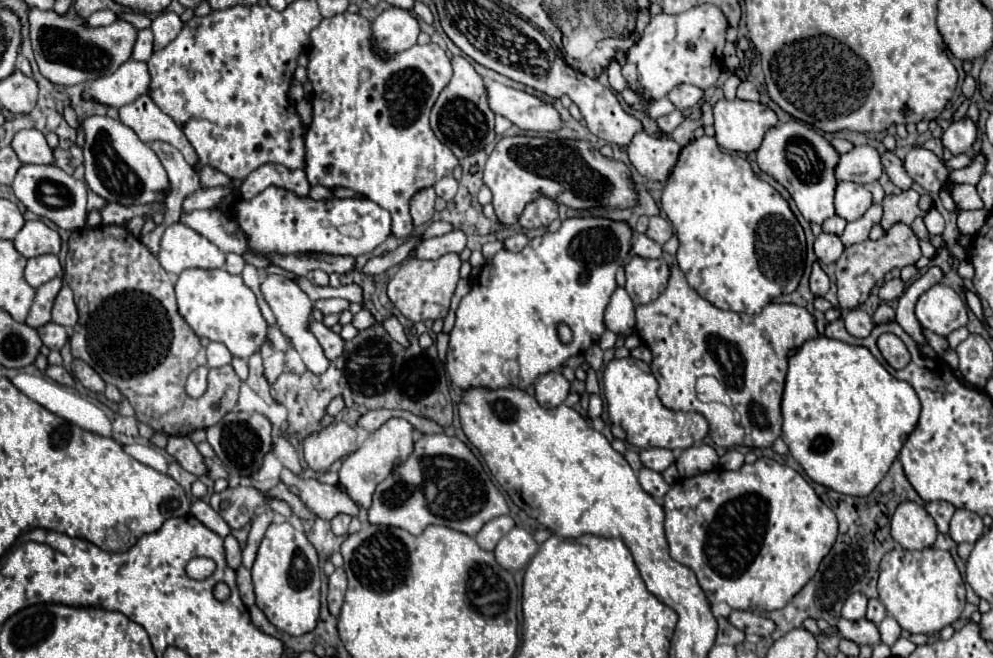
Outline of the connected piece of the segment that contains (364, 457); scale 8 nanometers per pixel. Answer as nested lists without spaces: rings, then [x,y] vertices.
[[[391,419],[385,425],[381,425],[375,433],[371,433],[351,457],[343,459],[343,465],[339,469],[339,483],[345,487],[345,493],[359,505],[369,509],[371,497],[377,489],[377,485],[401,463],[411,455],[413,449],[413,427],[403,419]]]

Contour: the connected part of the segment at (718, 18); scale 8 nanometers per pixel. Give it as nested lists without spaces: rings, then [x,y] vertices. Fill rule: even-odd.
[[[699,5],[679,15],[661,13],[651,17],[641,39],[625,53],[621,71],[627,87],[637,95],[649,95],[647,101],[663,99],[681,83],[697,83],[701,89],[713,87],[721,75],[725,29],[725,15],[715,5]]]

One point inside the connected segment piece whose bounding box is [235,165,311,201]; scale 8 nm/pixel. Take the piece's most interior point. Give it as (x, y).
(268, 175)

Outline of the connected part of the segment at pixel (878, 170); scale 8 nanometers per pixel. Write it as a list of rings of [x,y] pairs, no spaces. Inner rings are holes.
[[[867,145],[853,147],[849,153],[841,155],[839,165],[835,167],[837,181],[853,181],[861,185],[877,181],[881,173],[883,173],[881,155],[877,153],[877,149]]]

